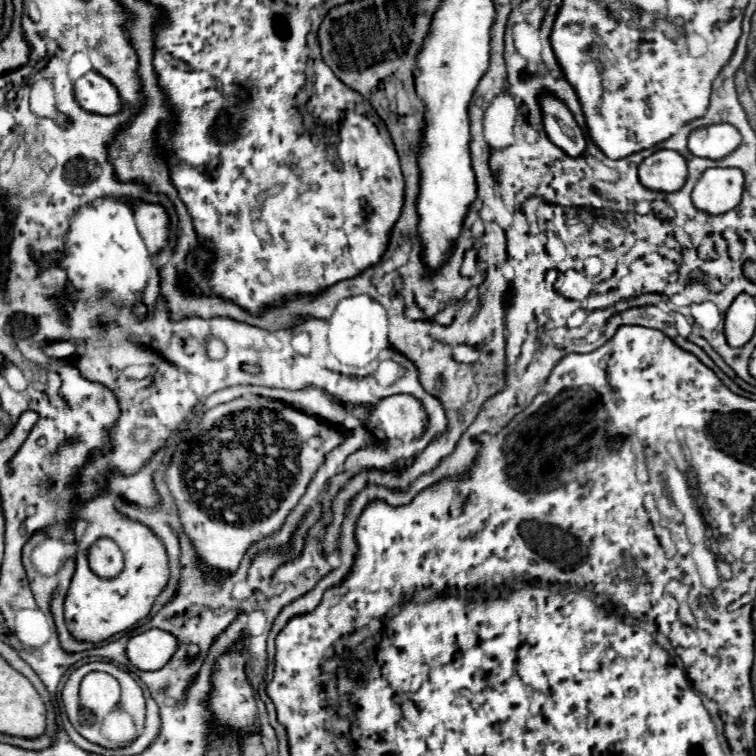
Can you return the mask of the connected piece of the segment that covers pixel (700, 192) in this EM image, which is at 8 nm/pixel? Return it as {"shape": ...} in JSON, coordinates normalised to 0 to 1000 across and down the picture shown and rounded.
{"shape":[[[937,224],[923,237],[915,266],[926,279],[952,284],[971,276],[981,266],[984,229],[979,224]]]}

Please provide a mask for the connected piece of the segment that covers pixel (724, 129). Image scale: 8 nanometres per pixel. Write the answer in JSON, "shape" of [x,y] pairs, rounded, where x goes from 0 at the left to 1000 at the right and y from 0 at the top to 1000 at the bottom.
{"shape":[[[947,163],[915,173],[910,181],[910,197],[921,208],[955,210],[979,192],[981,181],[976,171],[966,163]]]}

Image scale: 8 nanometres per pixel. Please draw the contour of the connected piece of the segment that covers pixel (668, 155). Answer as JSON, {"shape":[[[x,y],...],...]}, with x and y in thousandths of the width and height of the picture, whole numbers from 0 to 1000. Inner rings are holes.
{"shape":[[[873,197],[854,208],[844,221],[847,242],[865,253],[897,253],[910,234],[907,210],[897,200]]]}

